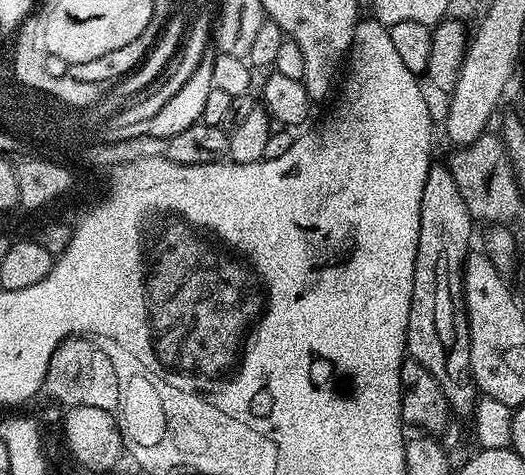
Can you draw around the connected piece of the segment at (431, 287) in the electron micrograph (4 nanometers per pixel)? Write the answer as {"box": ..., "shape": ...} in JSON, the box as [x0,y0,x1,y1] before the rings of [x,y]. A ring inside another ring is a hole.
{"box":[407,164,477,414],"shape":[[[432,164],[421,191],[419,238],[413,271],[413,295],[407,324],[407,353],[410,360],[421,363],[437,379],[448,406],[470,414],[477,400],[477,386],[471,376],[467,310],[463,308],[463,265],[471,241],[473,210],[461,195],[457,179],[446,164]]]}

